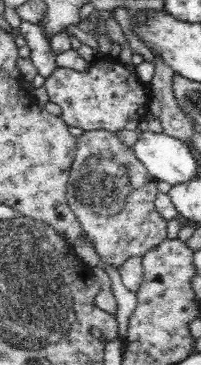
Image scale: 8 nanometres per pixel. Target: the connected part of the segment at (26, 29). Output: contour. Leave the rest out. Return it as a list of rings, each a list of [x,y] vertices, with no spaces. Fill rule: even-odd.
[[[21,20],[20,31],[30,48],[31,60],[36,66],[37,73],[45,78],[52,75],[57,68],[57,63],[50,42],[45,38],[43,28],[39,24]]]

